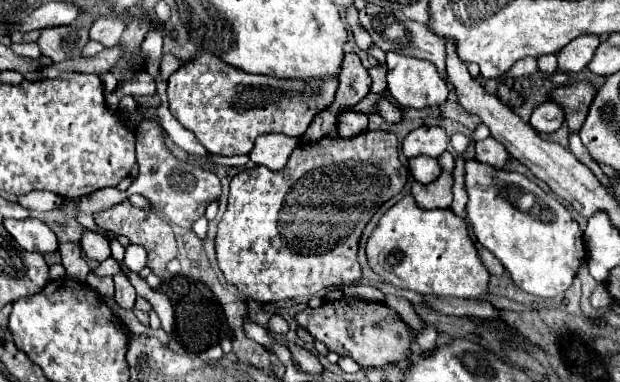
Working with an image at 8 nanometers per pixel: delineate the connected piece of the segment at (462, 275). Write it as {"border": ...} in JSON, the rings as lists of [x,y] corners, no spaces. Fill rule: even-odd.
{"border":[[[406,194],[382,214],[366,242],[366,258],[380,278],[418,294],[468,300],[486,300],[490,294],[490,274],[480,260],[474,240],[468,236],[466,222],[450,208],[420,208],[412,194]]]}

